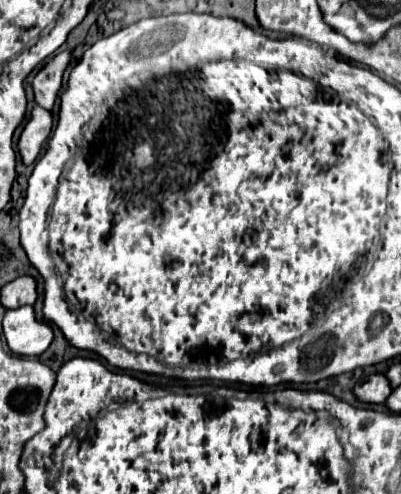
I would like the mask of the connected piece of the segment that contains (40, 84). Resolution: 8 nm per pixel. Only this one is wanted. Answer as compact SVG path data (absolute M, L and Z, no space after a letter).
M64 50L42 66L42 70L36 74L36 78L32 82L36 104L52 110L52 106L56 102L56 96L62 88L64 70L70 64L70 60L72 60L72 50Z

